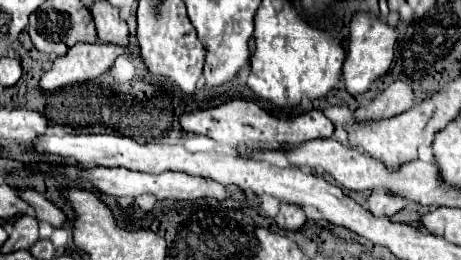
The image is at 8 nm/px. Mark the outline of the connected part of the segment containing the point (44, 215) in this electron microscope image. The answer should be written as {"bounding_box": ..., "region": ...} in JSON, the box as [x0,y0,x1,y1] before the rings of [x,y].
{"bounding_box":[22,189,68,229],"region":[[[24,189],[22,191],[22,199],[26,203],[30,203],[30,207],[34,209],[34,215],[36,215],[38,221],[46,221],[46,223],[50,223],[56,229],[64,227],[64,223],[68,221],[62,209],[58,209],[52,201],[48,201],[44,195],[40,195],[34,189]]]}

